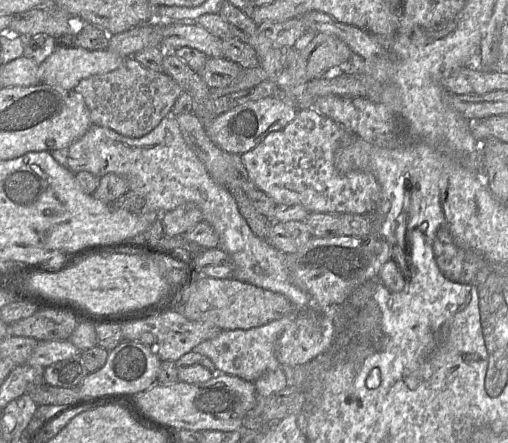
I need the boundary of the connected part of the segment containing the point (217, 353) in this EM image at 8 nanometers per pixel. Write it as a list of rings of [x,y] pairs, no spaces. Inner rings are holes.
[[[293,313],[258,327],[221,331],[216,337],[196,345],[192,351],[208,357],[217,373],[235,375],[254,382],[264,373],[281,367],[275,355],[275,343],[285,327],[295,318],[296,313]]]

